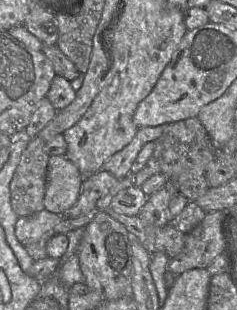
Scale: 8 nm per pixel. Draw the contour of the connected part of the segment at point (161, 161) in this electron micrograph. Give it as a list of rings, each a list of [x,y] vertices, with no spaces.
[[[191,117],[168,124],[163,134],[155,140],[155,145],[155,149],[145,166],[139,172],[135,174],[130,173],[123,179],[120,179],[107,194],[97,201],[95,207],[90,212],[75,218],[63,218],[59,224],[50,232],[43,235],[39,240],[25,245],[24,247],[29,256],[34,261],[48,257],[46,245],[53,236],[57,234],[67,234],[69,231],[86,227],[99,212],[106,211],[110,208],[112,199],[120,191],[130,187],[141,188],[143,183],[155,174],[163,174],[167,176],[168,180],[174,181],[178,191],[189,201],[195,201],[198,197],[206,193],[209,189],[206,172],[208,170],[208,165],[216,157],[216,148],[198,117]]]

